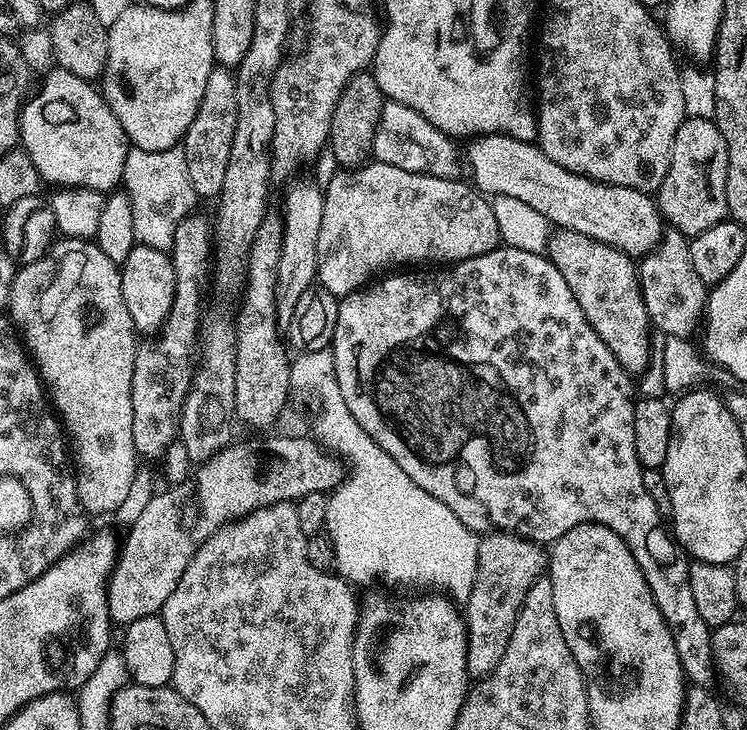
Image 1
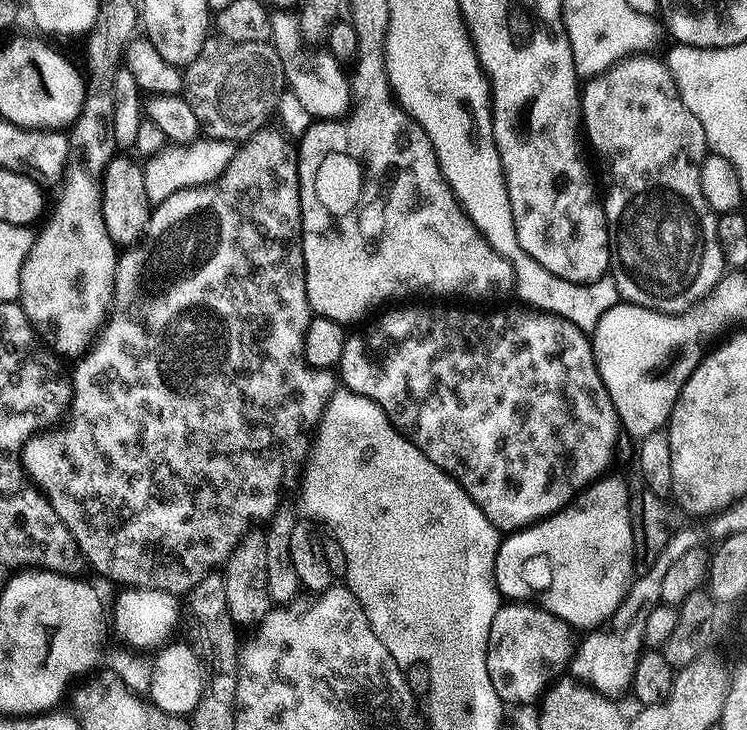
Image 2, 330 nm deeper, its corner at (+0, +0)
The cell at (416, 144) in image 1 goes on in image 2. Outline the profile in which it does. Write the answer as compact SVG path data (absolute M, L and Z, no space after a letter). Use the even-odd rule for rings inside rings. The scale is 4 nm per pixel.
M288 14L281 20L277 19L274 24L274 43L276 53L280 59L283 79L286 81L287 87L294 94L294 98L298 98L298 102L302 102L302 110L306 110L306 114L310 118L316 120L338 120L348 115L352 102L352 94L350 91L350 80L342 69L341 61L337 60L331 52L327 50L316 50L311 56L308 52L300 52L302 42L294 27L294 20L288 17Z

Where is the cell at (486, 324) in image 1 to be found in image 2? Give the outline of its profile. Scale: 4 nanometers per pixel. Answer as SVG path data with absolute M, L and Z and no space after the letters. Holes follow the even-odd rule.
M408 304L405 308L381 311L381 316L361 336L349 335L345 339L338 376L343 387L349 388L354 394L370 398L401 435L411 440L418 451L426 454L426 458L430 458L434 466L457 480L462 490L466 490L468 497L501 533L511 534L529 524L538 523L545 516L552 516L572 503L588 485L601 479L607 473L604 471L612 464L616 443L622 437L622 425L610 402L610 394L606 394L606 386L602 386L602 378L594 362L592 342L585 329L574 326L574 322L555 316L552 312L541 312L531 306L500 308L497 312L475 312L472 309L475 307L464 307L468 308L435 308L432 304Z

